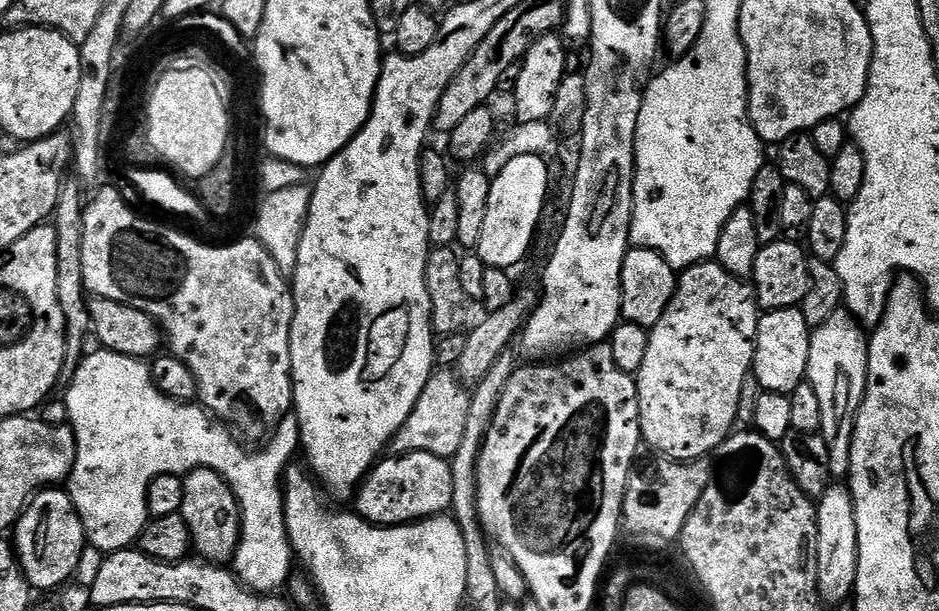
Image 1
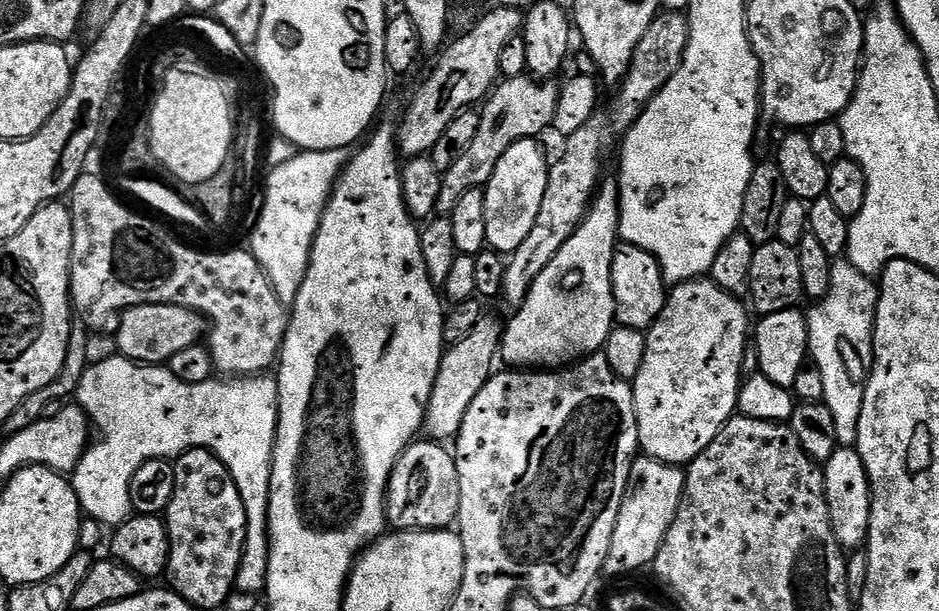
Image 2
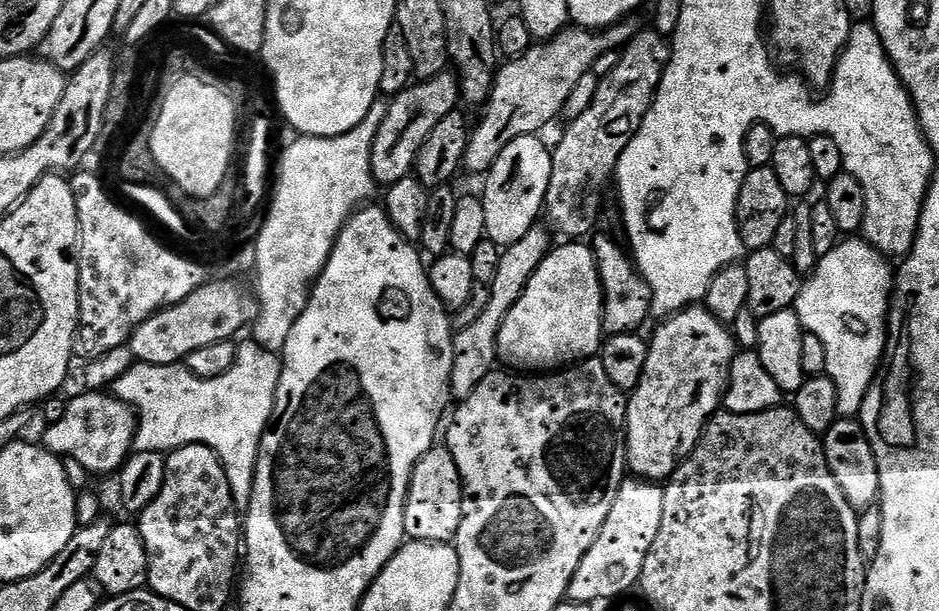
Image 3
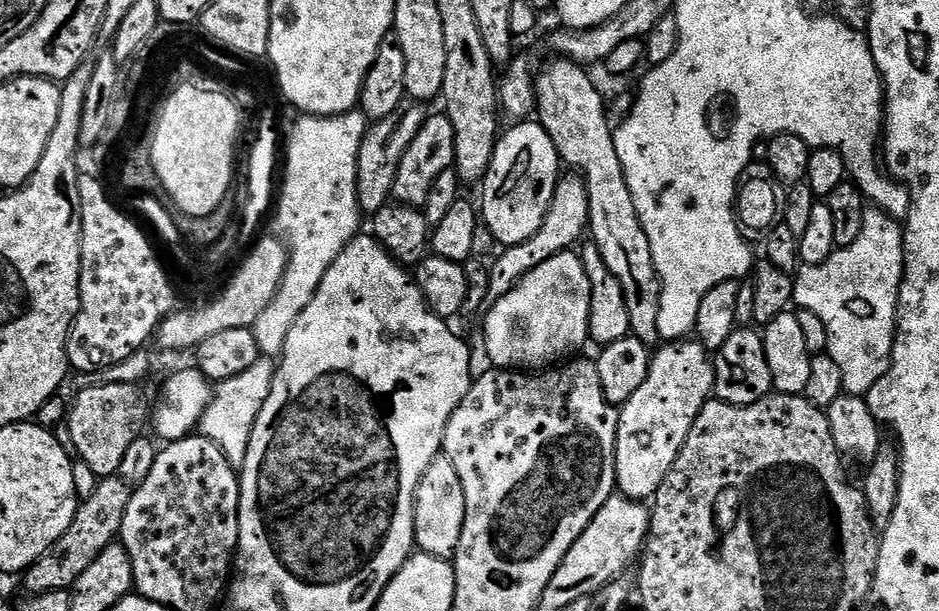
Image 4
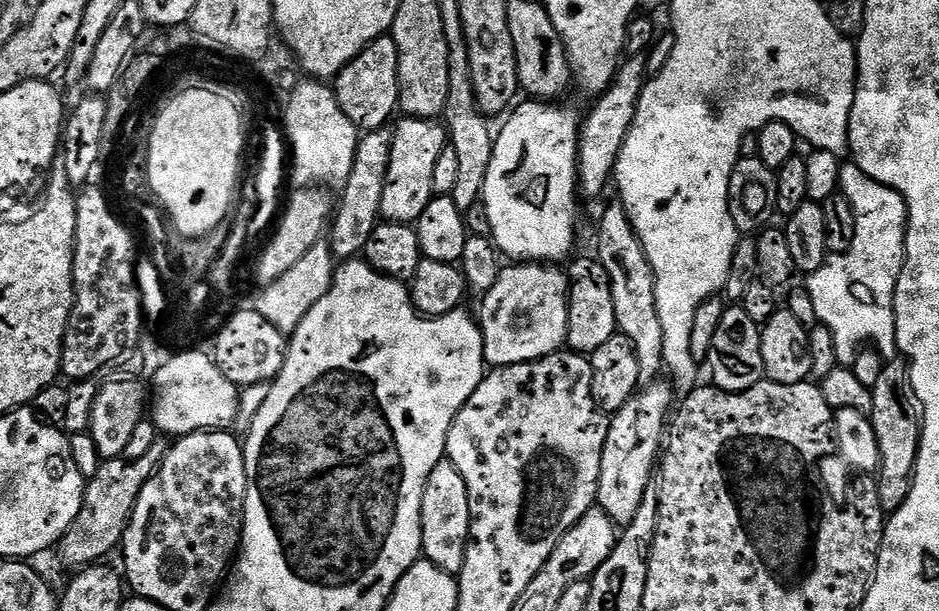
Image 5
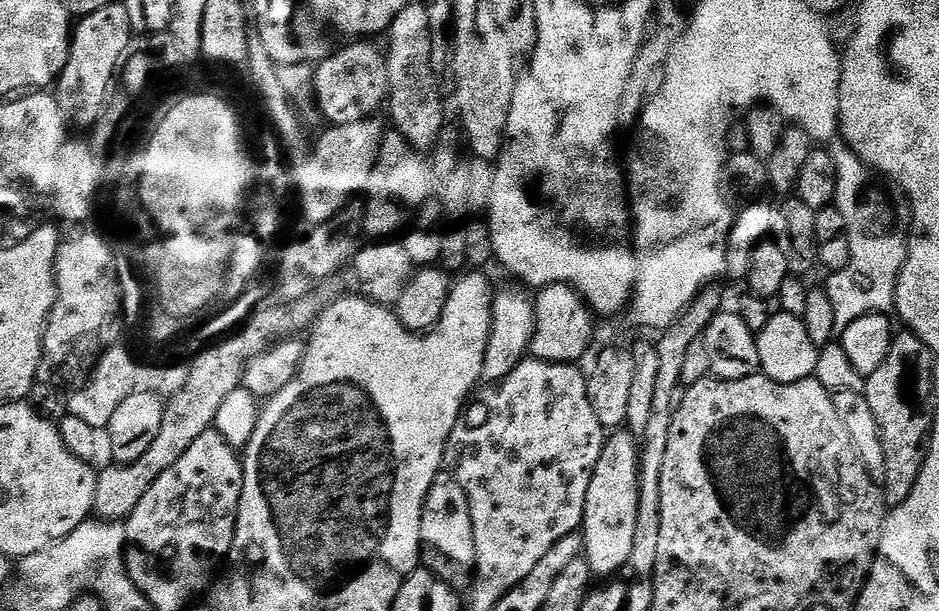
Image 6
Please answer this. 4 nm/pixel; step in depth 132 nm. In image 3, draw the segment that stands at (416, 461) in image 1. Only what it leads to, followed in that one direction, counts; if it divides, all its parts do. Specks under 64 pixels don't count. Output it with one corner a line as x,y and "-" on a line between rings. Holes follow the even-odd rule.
433,446
414,466
404,507
404,534
409,541
424,540
428,544
455,541
458,526
462,526
464,487
458,466
447,447

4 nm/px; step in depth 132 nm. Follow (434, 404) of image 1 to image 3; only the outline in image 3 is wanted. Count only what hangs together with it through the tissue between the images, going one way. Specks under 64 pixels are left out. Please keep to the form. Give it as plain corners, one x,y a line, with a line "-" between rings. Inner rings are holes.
543,227
531,228
526,235
518,238
518,242
507,245
501,251
498,274
494,274
494,282
487,289
488,301
483,301
481,313
474,322
470,322
468,326
455,333
452,342
452,353
454,354
452,396
457,401
465,400
476,389
478,382
482,382
482,378
486,378
497,367
496,343
498,334
502,330
502,322
506,318
506,314
510,314
514,302
518,302
518,298
526,290
534,270
538,270
538,266
547,258
554,244
554,241
548,237
549,229

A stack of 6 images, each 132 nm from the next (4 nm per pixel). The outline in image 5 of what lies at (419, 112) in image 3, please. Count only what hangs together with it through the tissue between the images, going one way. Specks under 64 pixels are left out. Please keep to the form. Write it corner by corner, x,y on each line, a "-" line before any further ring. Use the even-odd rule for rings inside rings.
388,126
363,133
356,143
354,166
350,166
350,178
346,178
339,189
340,205
337,208
335,205
330,231
326,236
326,243
337,261
347,262
359,257
366,246
366,238
370,238
370,234
376,229
391,145
392,128

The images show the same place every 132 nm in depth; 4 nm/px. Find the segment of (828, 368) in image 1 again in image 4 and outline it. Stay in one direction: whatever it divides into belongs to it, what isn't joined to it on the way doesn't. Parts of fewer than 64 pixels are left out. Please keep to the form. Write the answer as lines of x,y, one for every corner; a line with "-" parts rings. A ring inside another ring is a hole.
869,207
862,218
862,234
858,234
858,238
854,238
854,242
845,248
837,248
832,256
818,266
804,266
795,273
794,283
792,286
792,299
797,309
809,312
810,314
818,314
818,318
822,318
822,326
826,326
826,338
828,339
827,355
834,358
834,362
838,362
838,370
842,370
842,382
844,383
844,392
849,396
867,397
868,391
874,386
874,382
878,382
888,373
888,367
892,361
892,343
896,337
896,303
898,302
898,294
900,293
900,283
904,277
904,234
901,225
893,220
890,216
885,216
879,208

